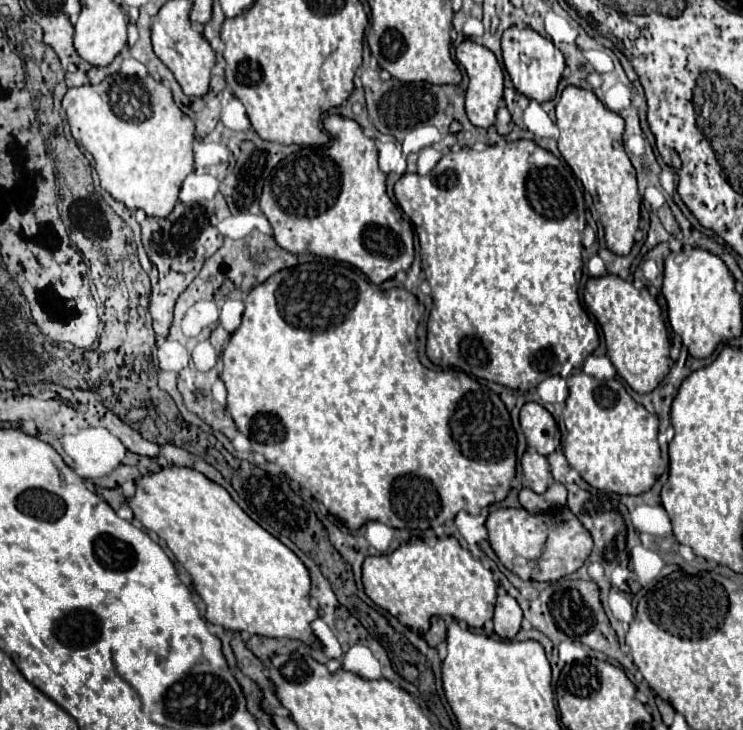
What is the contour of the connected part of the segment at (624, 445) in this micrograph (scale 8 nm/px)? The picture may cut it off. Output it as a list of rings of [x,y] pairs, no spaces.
[[[579,372],[567,384],[569,398],[563,410],[566,426],[563,442],[569,466],[593,488],[617,494],[647,492],[665,472],[657,442],[657,416],[637,404],[617,380],[597,380]]]

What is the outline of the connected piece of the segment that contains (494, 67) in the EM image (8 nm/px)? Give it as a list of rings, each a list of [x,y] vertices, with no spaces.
[[[463,40],[459,46],[457,46],[457,52],[455,52],[459,64],[465,66],[467,70],[467,76],[469,76],[469,88],[467,88],[467,98],[465,98],[465,110],[467,110],[467,116],[471,120],[471,124],[479,126],[479,128],[489,128],[493,126],[495,122],[495,112],[497,112],[497,106],[499,106],[499,100],[503,98],[503,70],[495,58],[495,54],[473,42],[473,40]]]

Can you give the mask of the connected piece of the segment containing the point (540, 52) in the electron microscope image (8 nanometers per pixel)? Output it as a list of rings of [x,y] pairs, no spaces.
[[[511,26],[503,32],[501,38],[501,46],[503,46],[503,62],[505,62],[505,70],[509,72],[517,92],[525,94],[531,100],[537,102],[547,102],[555,96],[559,80],[563,76],[565,70],[565,58],[561,54],[559,48],[553,46],[553,42],[541,34],[537,34],[533,28],[529,26]]]

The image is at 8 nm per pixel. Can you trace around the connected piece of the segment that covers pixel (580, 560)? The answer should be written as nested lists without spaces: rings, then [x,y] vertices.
[[[523,507],[519,508],[497,508],[487,516],[487,532],[489,542],[499,560],[505,568],[515,572],[523,580],[537,580],[537,582],[551,582],[559,580],[563,576],[573,574],[577,568],[581,568],[587,560],[587,556],[593,550],[593,538],[589,530],[579,522],[579,518],[567,508],[567,513],[562,511],[549,514],[529,514]]]

